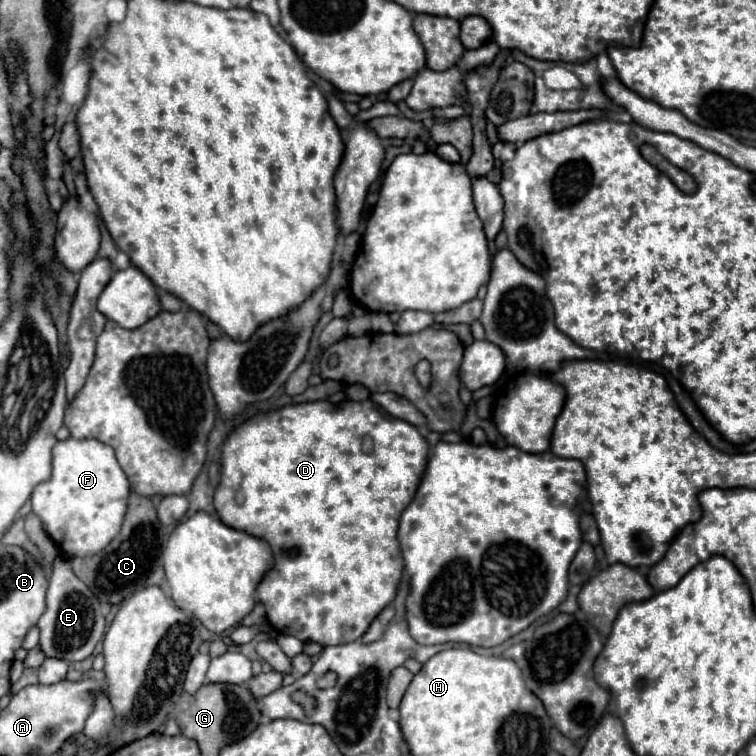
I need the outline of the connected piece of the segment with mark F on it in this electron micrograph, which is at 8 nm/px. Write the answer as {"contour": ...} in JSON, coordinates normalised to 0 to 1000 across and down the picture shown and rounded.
{"contour":[[[97,578],[73,586],[67,634],[60,639],[52,639],[41,655],[44,679],[57,689],[60,702],[73,713],[81,731],[89,737],[115,737],[142,724],[144,716],[160,700],[163,681],[168,676],[168,660],[171,660],[171,636],[152,607],[152,597],[128,581],[104,583]]]}

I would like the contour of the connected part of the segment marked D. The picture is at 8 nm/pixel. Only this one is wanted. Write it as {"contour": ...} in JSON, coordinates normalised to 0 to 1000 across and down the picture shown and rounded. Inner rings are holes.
{"contour":[[[414,530],[414,533],[396,533],[396,536],[380,536],[366,544],[345,546],[337,549],[319,562],[313,562],[298,581],[295,597],[292,597],[292,610],[290,610],[290,642],[284,647],[284,673],[290,687],[311,700],[321,700],[329,708],[337,710],[351,710],[356,721],[361,724],[364,734],[364,747],[348,761],[345,771],[340,774],[340,795],[348,798],[353,808],[353,821],[361,827],[364,835],[388,840],[398,848],[417,848],[427,856],[433,853],[451,853],[451,851],[464,851],[472,848],[491,821],[499,816],[499,811],[512,803],[525,784],[525,774],[530,766],[533,755],[533,739],[528,729],[528,716],[525,716],[525,694],[530,684],[530,668],[541,668],[544,657],[552,649],[552,642],[557,636],[557,628],[562,623],[565,612],[565,599],[567,589],[557,578],[549,562],[541,562],[538,557],[522,554],[512,549],[504,538],[496,533],[485,530],[451,530],[451,533],[438,533],[438,530]]]}

